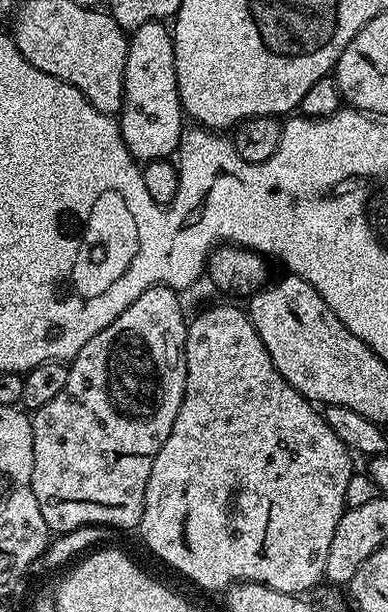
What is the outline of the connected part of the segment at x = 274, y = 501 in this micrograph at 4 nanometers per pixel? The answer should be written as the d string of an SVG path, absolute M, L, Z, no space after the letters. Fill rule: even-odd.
M214 305L211 309L206 309L198 318L191 320L186 327L186 386L184 387L184 399L180 403L180 411L176 411L176 423L172 423L172 435L168 435L168 439L164 439L164 447L160 447L160 451L154 457L152 463L152 475L148 475L148 487L144 495L144 511L140 522L140 530L142 529L142 537L146 540L146 545L163 561L166 565L171 565L178 573L183 573L190 581L195 581L202 589L219 589L225 591L231 585L239 581L255 581L261 585L272 587L276 591L284 591L295 595L309 594L309 589L319 580L320 582L326 576L326 564L328 563L328 547L332 547L332 535L336 535L336 523L340 523L343 513L346 512L346 496L348 495L348 479L352 479L352 475L356 472L356 465L353 465L352 454L344 443L340 443L340 439L336 439L336 431L332 431L332 427L328 427L325 416L321 412L318 413L313 404L307 401L304 394L296 391L284 379L284 375L280 375L280 371L276 371L276 367L272 363L272 359L268 355L268 351L264 347L264 343L260 343L260 335L256 335L256 327L250 321L249 312L245 308L237 309L234 305Z

